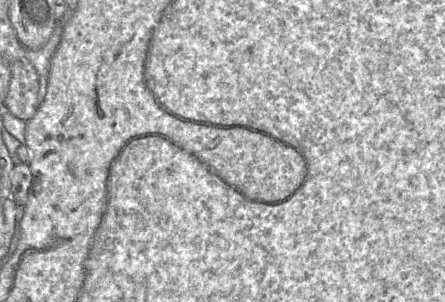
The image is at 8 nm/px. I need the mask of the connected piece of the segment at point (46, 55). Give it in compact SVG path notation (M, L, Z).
M58 20L51 37L42 48L39 50L25 48L26 57L39 75L40 87L38 92L38 106L43 102L47 92L50 62L61 41L62 32L63 27Z

